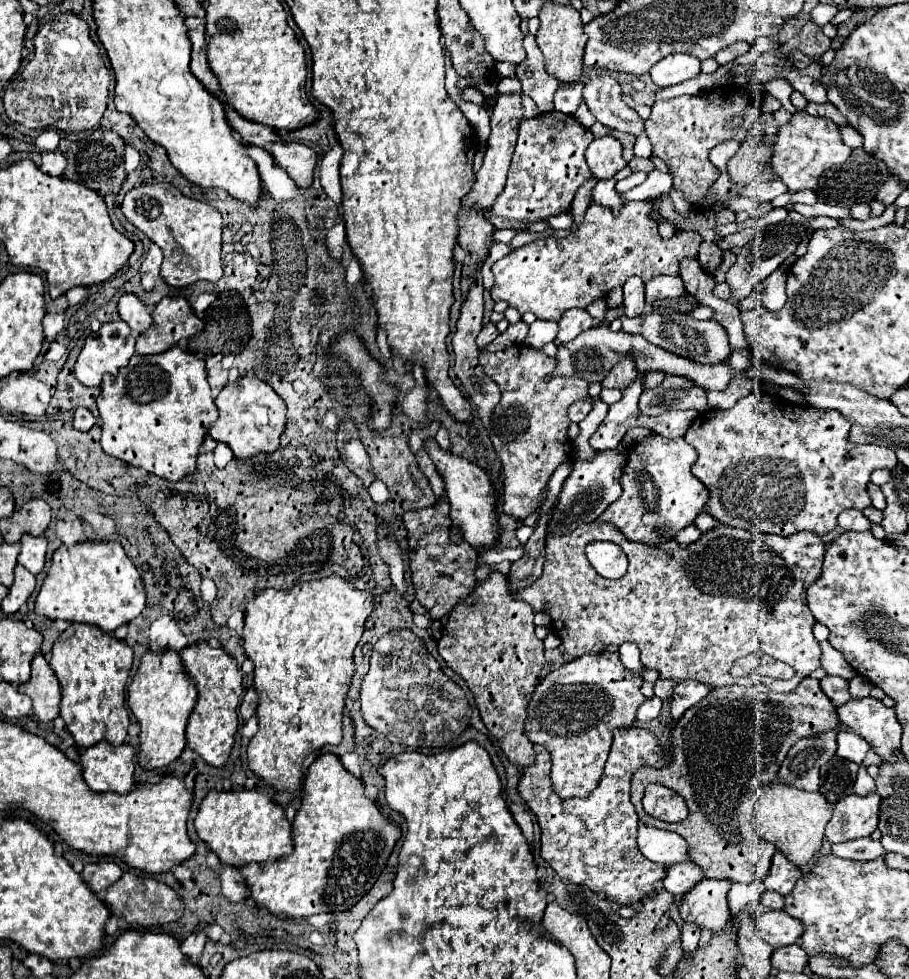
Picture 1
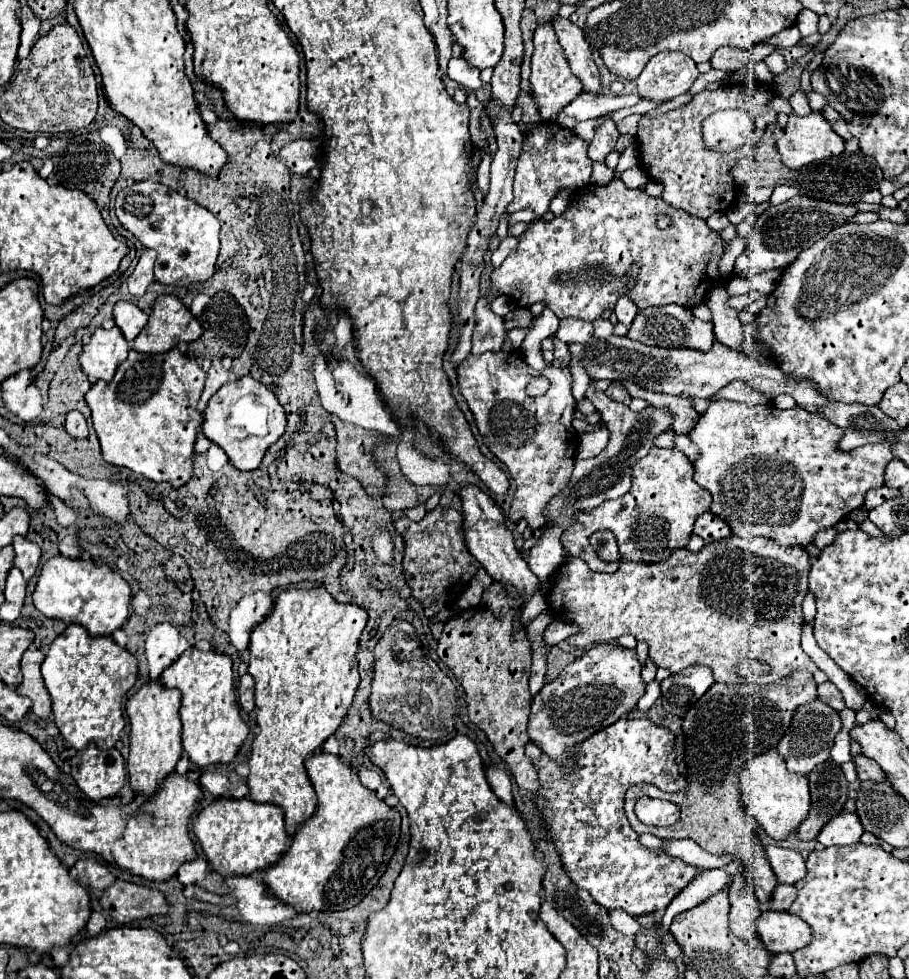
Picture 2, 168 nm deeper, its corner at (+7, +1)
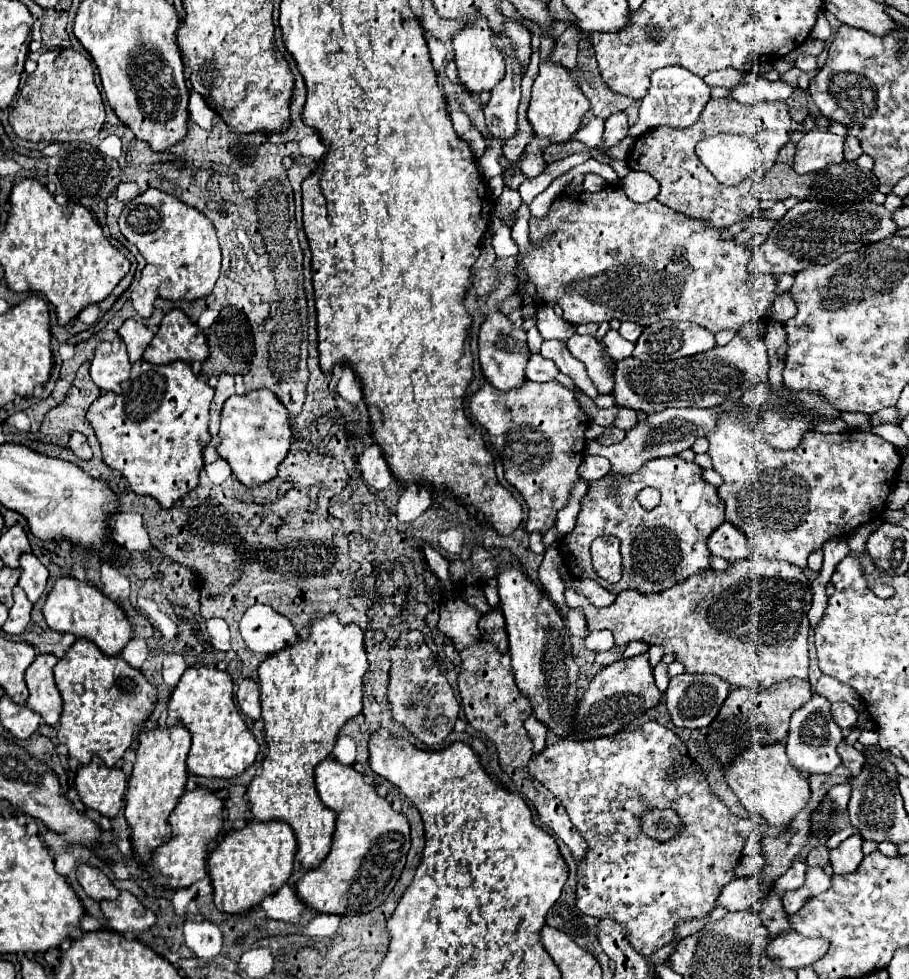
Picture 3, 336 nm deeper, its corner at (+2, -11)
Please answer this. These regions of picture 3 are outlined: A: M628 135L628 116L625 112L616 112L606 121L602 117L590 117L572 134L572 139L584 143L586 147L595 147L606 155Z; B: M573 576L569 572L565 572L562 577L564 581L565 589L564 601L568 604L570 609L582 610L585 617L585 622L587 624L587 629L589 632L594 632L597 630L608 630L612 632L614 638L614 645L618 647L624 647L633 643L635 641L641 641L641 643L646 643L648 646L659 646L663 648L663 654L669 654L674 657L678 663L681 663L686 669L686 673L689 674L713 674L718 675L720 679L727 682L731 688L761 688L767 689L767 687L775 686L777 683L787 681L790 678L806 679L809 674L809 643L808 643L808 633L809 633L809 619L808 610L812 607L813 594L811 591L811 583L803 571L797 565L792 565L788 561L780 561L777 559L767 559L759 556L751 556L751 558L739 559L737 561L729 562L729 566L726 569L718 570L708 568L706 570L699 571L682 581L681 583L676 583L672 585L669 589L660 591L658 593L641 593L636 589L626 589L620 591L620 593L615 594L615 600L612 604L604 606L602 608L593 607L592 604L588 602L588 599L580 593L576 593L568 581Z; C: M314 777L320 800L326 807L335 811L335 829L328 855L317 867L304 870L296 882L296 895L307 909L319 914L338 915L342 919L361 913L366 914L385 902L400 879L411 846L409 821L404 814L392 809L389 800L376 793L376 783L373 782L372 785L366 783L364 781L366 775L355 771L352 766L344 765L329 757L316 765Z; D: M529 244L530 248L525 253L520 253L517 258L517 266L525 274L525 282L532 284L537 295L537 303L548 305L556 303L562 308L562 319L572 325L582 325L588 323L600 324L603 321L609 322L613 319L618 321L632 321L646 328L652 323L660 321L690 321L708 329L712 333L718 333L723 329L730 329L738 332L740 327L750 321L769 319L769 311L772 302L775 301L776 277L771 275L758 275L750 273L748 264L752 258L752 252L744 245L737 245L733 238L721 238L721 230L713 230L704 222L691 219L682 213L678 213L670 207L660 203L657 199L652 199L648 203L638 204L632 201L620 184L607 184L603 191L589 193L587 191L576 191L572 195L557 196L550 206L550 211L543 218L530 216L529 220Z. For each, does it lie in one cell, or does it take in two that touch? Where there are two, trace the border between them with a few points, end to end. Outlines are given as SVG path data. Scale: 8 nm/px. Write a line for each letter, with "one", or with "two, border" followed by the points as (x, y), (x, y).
A: two, border (605, 121), (600, 143), (595, 147)
B: one
C: one
D: one

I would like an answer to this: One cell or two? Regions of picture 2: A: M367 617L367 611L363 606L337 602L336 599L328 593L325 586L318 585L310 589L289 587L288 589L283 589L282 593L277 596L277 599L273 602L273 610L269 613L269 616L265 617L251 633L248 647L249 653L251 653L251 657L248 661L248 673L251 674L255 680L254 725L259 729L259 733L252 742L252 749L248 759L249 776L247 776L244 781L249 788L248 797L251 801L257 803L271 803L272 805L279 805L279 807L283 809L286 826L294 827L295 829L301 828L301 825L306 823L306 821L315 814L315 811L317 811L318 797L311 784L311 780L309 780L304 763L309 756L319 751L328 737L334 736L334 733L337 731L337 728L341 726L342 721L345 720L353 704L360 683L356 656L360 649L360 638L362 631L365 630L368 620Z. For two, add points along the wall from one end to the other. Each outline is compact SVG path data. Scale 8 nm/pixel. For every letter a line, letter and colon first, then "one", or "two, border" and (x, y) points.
A: one

